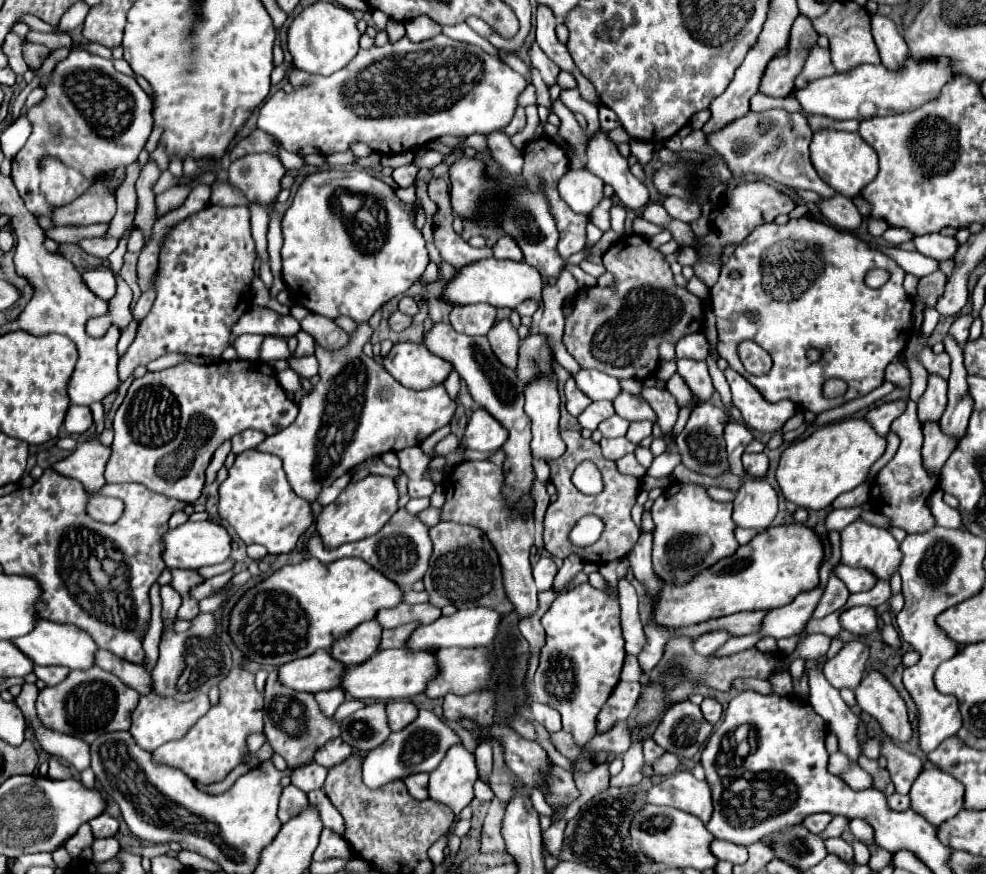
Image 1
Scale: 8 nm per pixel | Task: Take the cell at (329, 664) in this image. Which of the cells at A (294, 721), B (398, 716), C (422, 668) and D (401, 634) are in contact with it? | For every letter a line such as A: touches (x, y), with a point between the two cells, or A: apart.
A: touches (289, 686)
B: apart
C: touches (340, 676)
D: apart

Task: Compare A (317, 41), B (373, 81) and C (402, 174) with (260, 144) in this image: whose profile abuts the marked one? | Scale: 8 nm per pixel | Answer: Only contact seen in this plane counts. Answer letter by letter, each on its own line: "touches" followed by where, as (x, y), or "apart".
A: apart
B: touches (271, 134)
C: apart

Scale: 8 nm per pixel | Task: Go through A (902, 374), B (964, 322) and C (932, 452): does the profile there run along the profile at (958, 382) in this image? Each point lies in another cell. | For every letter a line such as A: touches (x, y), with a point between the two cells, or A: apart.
A: apart
B: touches (955, 340)
C: touches (947, 432)

